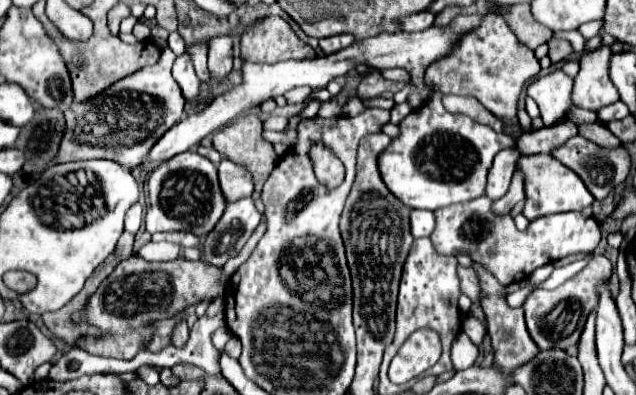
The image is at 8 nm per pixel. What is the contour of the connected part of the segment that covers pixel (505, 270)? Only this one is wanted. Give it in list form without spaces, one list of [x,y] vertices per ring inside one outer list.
[[[483,195],[463,205],[459,203],[439,209],[435,213],[437,227],[431,235],[431,241],[441,255],[457,255],[463,249],[463,253],[469,253],[473,261],[487,267],[487,271],[491,271],[501,285],[519,283],[529,277],[537,267],[543,267],[549,261],[557,261],[573,253],[593,253],[593,249],[601,241],[597,221],[593,217],[585,217],[581,211],[540,217],[531,221],[525,231],[517,231],[513,217],[509,213],[495,215],[491,205],[493,201]]]

